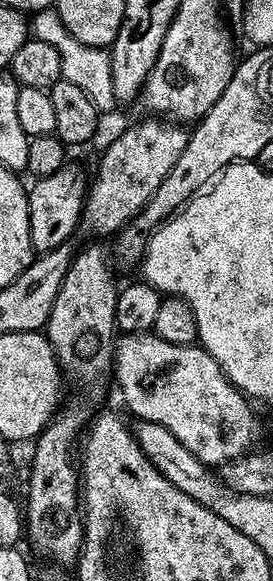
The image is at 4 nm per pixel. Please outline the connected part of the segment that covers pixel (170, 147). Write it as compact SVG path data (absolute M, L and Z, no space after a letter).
M145 117L142 123L126 129L122 135L117 135L109 143L109 148L101 155L101 161L97 165L97 177L92 178L85 196L85 207L81 211L81 222L79 224L80 234L93 235L89 237L101 237L97 235L116 236L123 228L127 227L155 197L155 189L163 185L167 173L175 169L175 161L187 149L187 141L190 132L184 126L173 121L166 121L161 117Z

